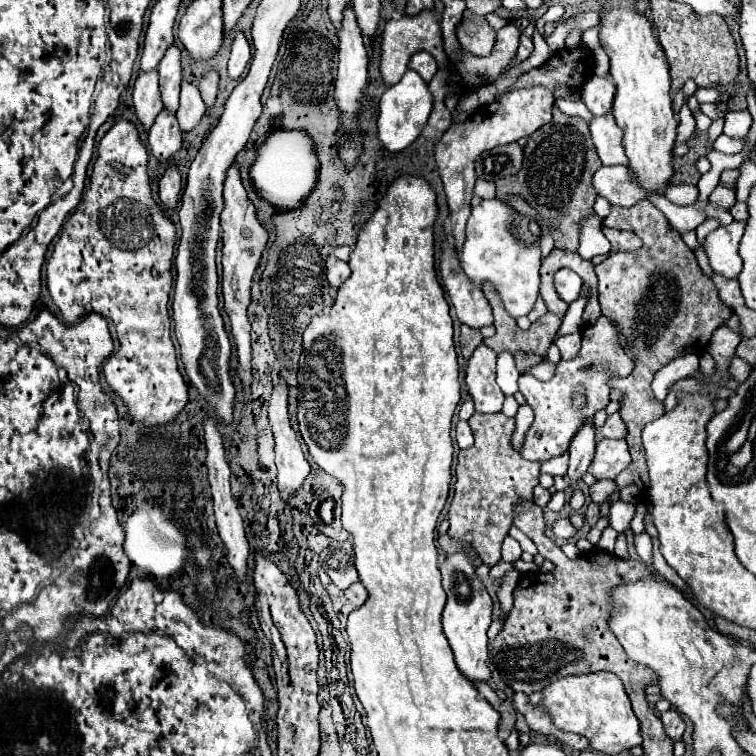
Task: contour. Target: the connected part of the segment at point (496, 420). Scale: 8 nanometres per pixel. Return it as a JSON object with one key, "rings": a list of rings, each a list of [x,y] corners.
{"rings":[[[474,413],[468,419],[468,425],[476,441],[470,449],[458,453],[454,499],[448,511],[450,535],[456,541],[472,545],[488,567],[498,563],[500,547],[512,527],[516,507],[522,501],[532,501],[532,489],[538,485],[540,475],[540,461],[526,461],[516,449],[512,449],[514,423],[516,419],[506,417],[504,413]]]}

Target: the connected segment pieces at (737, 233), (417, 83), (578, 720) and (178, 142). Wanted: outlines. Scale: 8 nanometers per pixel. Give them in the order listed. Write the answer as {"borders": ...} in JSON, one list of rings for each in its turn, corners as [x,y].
{"borders":[[[[732,221],[730,225],[720,227],[706,235],[704,251],[710,259],[710,267],[714,273],[734,279],[742,271],[738,245],[744,235],[744,227],[746,227],[746,221]]],[[[408,69],[406,75],[392,87],[388,87],[380,99],[380,115],[378,115],[378,137],[388,151],[402,151],[406,149],[420,133],[428,121],[432,111],[432,93],[424,79]]],[[[596,671],[586,675],[568,675],[544,689],[542,705],[552,713],[552,721],[562,731],[584,735],[590,747],[606,755],[628,751],[642,743],[640,723],[632,711],[630,699],[622,681],[608,671]]],[[[162,111],[156,117],[156,123],[148,131],[148,145],[152,149],[152,155],[168,165],[174,161],[176,153],[182,147],[182,131],[176,127],[176,115],[168,115],[168,111]]]]}

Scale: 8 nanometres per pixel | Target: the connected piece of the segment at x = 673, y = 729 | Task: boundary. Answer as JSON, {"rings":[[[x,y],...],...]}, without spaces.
{"rings":[[[670,709],[670,711],[662,713],[660,719],[662,719],[662,723],[664,723],[666,733],[668,733],[674,741],[676,741],[676,739],[682,739],[682,735],[684,735],[684,731],[686,731],[686,723],[684,723],[684,719],[682,719],[682,715],[680,715],[678,711]]]}

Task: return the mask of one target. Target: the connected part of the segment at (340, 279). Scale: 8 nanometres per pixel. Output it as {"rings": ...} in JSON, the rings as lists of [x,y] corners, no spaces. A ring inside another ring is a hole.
{"rings":[[[334,255],[326,259],[326,277],[332,287],[340,287],[350,277],[350,267],[344,261],[338,261]]]}

